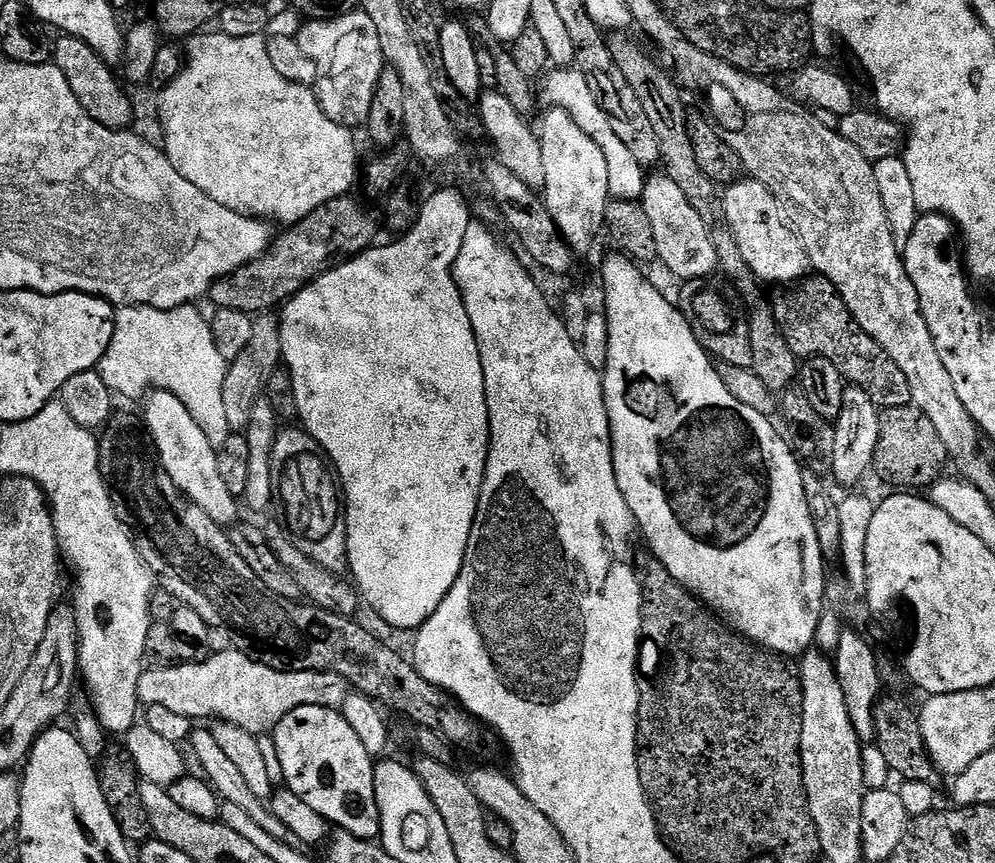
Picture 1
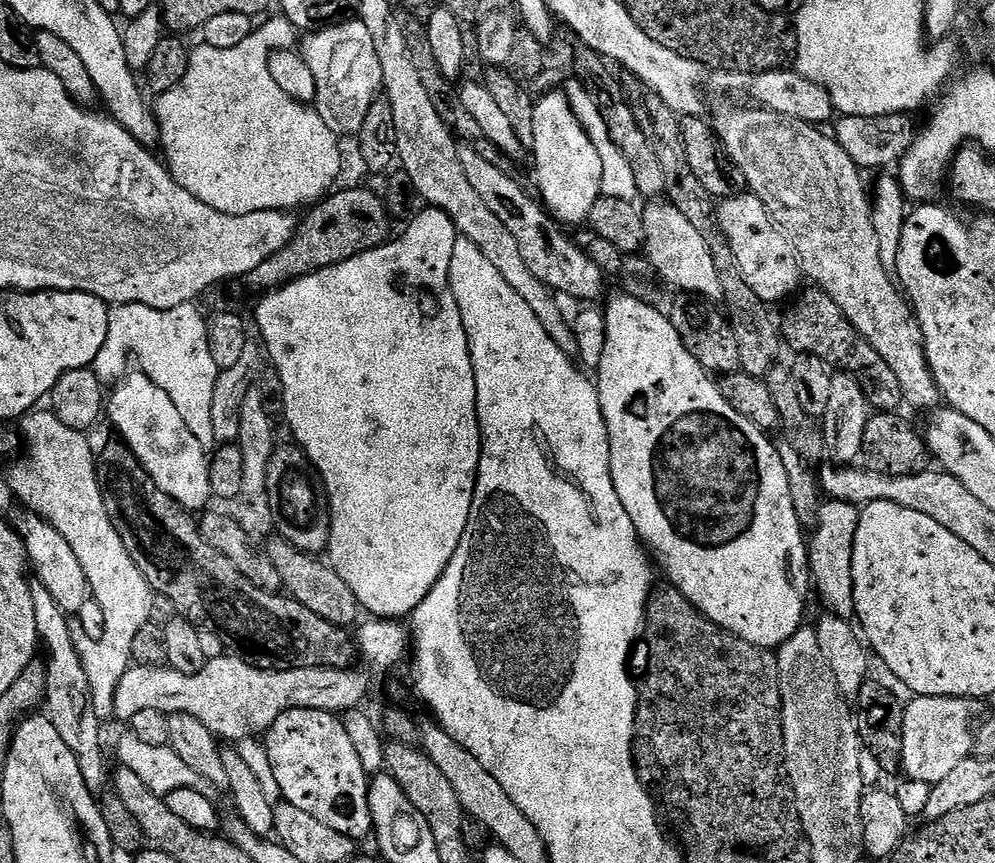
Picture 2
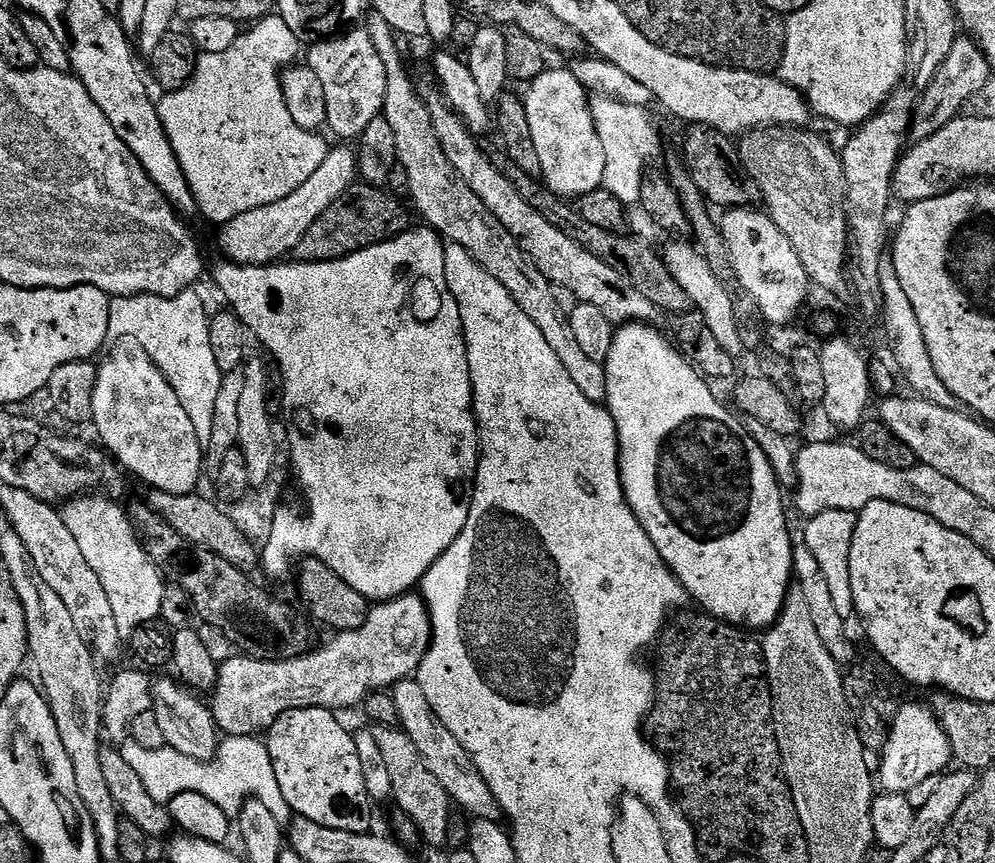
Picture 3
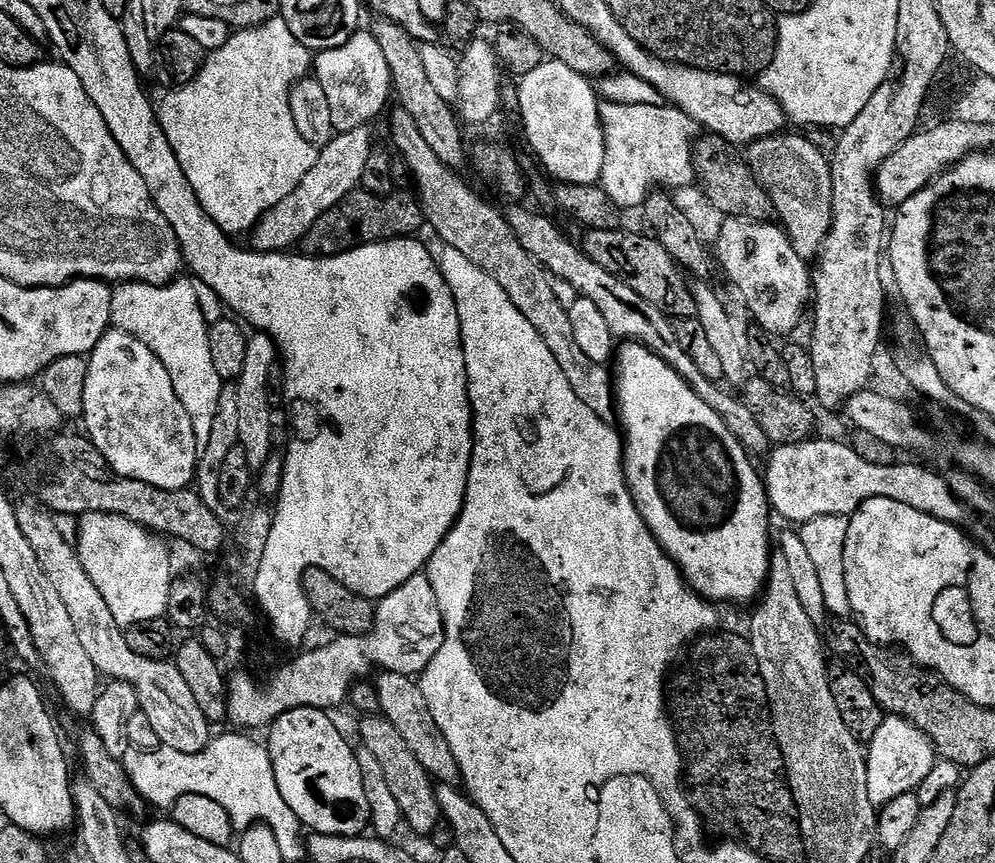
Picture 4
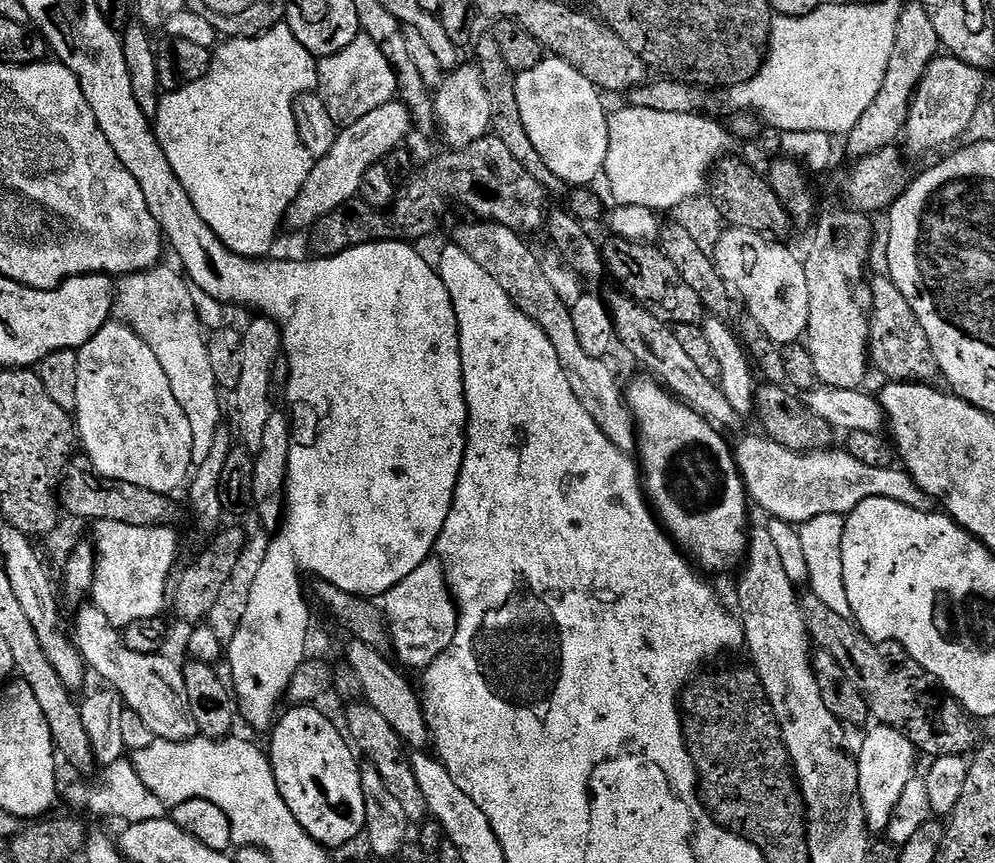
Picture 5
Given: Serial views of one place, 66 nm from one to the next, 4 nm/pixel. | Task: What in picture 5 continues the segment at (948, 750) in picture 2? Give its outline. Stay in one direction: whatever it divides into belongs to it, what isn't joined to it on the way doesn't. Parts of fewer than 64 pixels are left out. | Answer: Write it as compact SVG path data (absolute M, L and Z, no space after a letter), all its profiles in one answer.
M877 723L868 732L868 737L860 744L860 752L856 756L858 766L858 790L860 791L860 805L864 811L864 823L869 833L887 833L888 823L898 806L906 784L910 782L916 768L918 749L911 744L907 736L898 729Z

